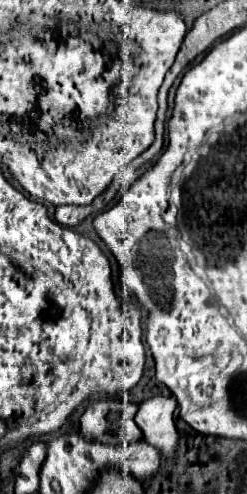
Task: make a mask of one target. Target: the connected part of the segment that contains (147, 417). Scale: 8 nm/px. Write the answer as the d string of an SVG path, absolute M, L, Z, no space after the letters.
M153 396L139 404L135 424L141 428L145 440L149 440L155 448L159 448L163 458L171 458L177 446L177 428L173 422L173 410L177 402L175 398Z

